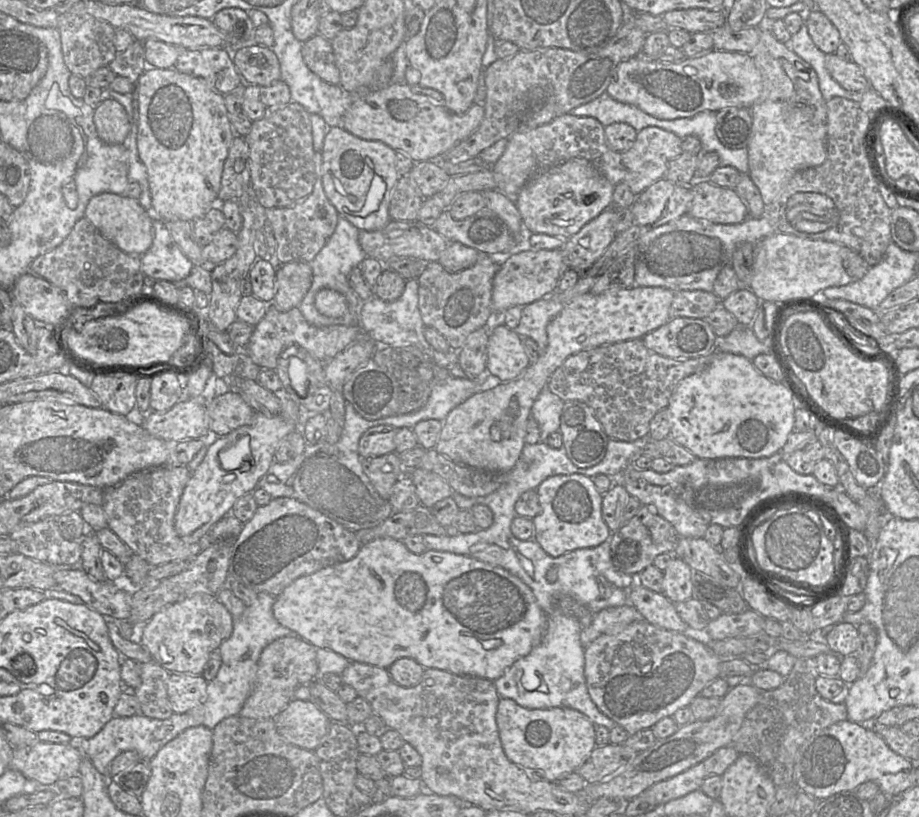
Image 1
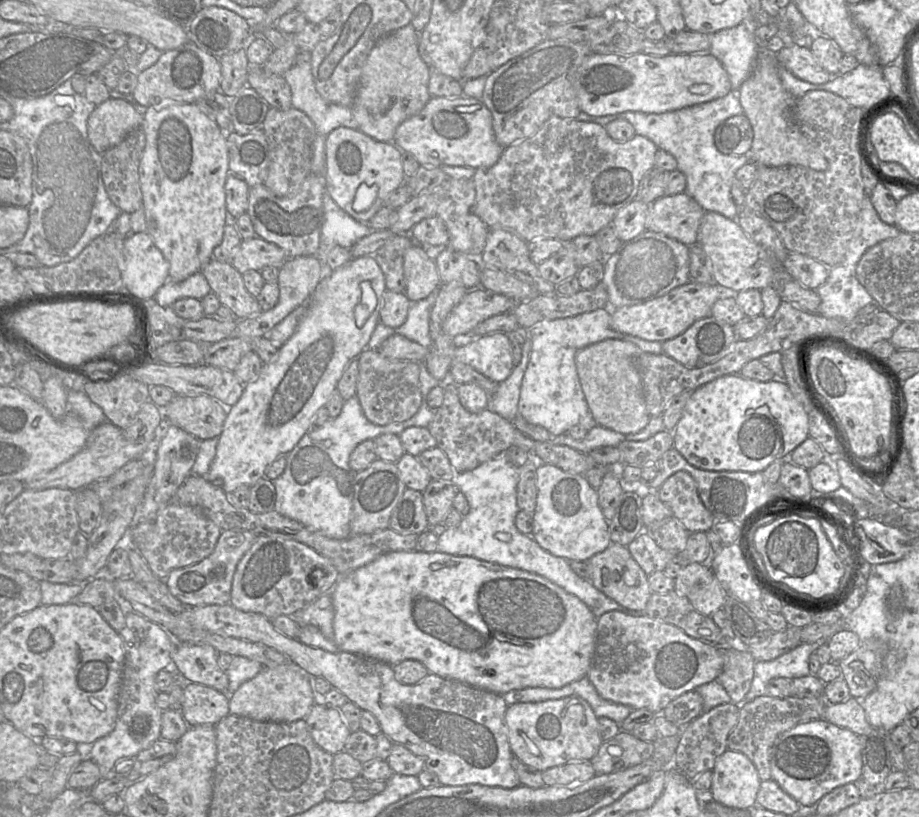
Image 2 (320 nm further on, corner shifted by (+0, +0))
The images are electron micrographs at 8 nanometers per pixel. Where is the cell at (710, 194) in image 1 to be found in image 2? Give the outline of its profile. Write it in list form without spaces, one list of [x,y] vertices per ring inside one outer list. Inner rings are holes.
[[[685,192],[665,195],[650,205],[645,228],[691,246],[697,244],[698,230],[705,212]]]

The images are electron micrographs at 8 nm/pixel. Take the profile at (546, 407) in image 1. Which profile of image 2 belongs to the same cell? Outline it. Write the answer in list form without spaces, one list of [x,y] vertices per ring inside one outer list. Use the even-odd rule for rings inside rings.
[[[597,309],[574,317],[543,320],[528,329],[531,353],[523,376],[518,403],[518,413],[528,423],[546,428],[552,436],[566,433],[575,425],[582,426],[588,431],[597,425],[585,400],[577,373],[575,355],[582,348],[597,342],[606,339],[623,341],[623,336],[627,337],[628,334],[611,328],[610,319],[611,315],[607,309]]]

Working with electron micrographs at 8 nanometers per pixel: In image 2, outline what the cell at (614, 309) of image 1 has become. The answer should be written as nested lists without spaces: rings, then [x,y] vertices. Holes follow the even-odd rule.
[[[686,283],[648,303],[608,308],[612,329],[647,341],[664,342],[685,332],[695,321],[711,316],[714,303],[720,299],[718,284]]]

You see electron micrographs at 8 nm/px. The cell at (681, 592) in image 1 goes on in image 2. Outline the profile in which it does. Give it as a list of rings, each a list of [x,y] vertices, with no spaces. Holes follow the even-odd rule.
[[[689,563],[684,565],[674,579],[674,584],[674,591],[686,597],[690,601],[692,609],[703,615],[710,616],[721,608],[726,598],[726,593],[708,564]]]

